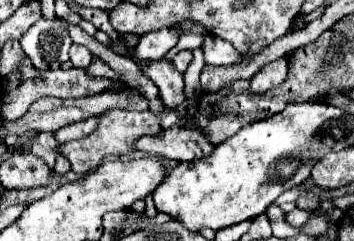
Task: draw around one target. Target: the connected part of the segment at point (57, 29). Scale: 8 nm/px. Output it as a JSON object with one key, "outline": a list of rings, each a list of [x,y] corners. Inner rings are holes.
{"outline":[[[60,17],[54,21],[40,19],[24,33],[24,37],[20,37],[22,51],[40,71],[60,69],[60,65],[68,61],[70,45],[72,39],[68,37],[68,21]]]}

